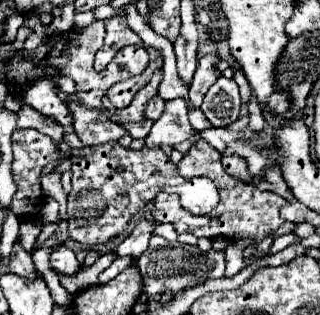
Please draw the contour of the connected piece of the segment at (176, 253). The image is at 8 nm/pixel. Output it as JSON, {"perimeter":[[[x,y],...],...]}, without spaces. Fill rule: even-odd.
{"perimeter":[[[157,235],[151,237],[149,249],[137,259],[137,267],[139,267],[139,273],[143,277],[143,283],[147,287],[149,297],[155,297],[155,295],[159,295],[163,291],[171,291],[173,295],[177,295],[187,285],[203,283],[203,281],[215,279],[215,277],[225,277],[223,251],[211,249],[209,253],[203,253],[199,247],[169,243],[163,237],[157,237]]]}

